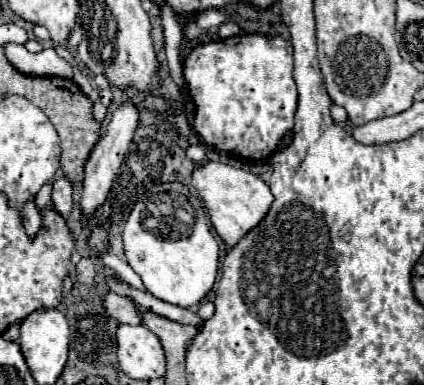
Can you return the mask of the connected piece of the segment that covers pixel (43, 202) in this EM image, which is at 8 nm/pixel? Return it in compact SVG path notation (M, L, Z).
M46 183L42 189L40 189L40 193L36 195L36 199L34 199L34 203L36 203L36 209L38 211L46 211L46 209L54 209L54 205L52 205L52 183Z

